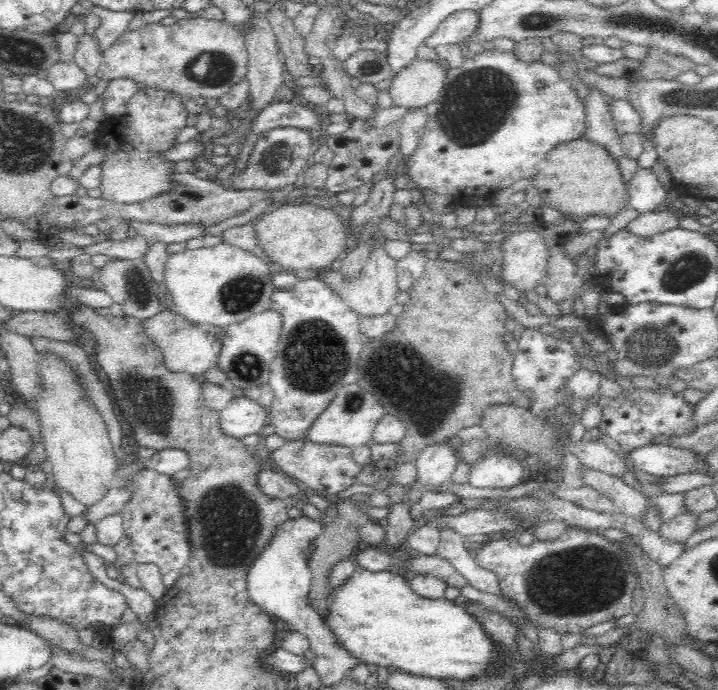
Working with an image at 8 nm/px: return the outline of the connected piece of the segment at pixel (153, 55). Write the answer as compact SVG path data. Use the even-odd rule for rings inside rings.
M185 18L179 21L140 26L136 30L128 30L103 50L102 62L96 72L94 81L107 83L120 78L135 80L141 87L150 87L168 91L186 98L206 99L222 96L247 69L247 48L245 40L240 37L223 20L205 20L204 18Z

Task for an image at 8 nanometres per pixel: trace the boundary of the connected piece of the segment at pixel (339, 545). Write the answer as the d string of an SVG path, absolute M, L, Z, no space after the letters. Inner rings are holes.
M347 496L337 500L340 503L338 506L338 515L333 518L330 523L323 527L322 532L317 536L316 550L312 554L312 558L308 561L308 568L312 573L312 588L310 590L310 601L318 610L326 611L327 601L325 596L328 590L328 575L330 570L338 562L346 560L352 556L360 548L360 530L363 525L369 521L368 516L360 512L360 509L354 505L354 501ZM343 500L343 502L342 502Z

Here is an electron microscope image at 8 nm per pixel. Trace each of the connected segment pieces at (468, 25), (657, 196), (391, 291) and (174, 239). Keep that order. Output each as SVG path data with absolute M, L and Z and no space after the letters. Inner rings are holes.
M478 10L452 12L438 29L426 38L425 43L432 48L441 44L462 44L479 32L480 24L481 12Z
M644 166L634 170L627 187L631 198L629 206L642 213L662 206L668 193L658 180L654 168Z
M377 231L372 256L368 262L355 275L346 275L340 270L330 267L321 269L317 279L323 282L342 302L348 305L359 315L382 314L388 312L395 304L395 295L398 290L395 260L390 258L382 247L384 237Z
M132 220L132 232L140 233L151 239L153 243L162 241L173 247L182 247L187 240L200 238L212 228L202 222L187 222L176 224L149 223Z

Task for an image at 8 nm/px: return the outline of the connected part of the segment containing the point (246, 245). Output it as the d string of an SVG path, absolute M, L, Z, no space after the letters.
M254 220L244 221L244 224L240 224L240 226L230 227L223 232L221 238L227 243L239 246L244 250L258 255L269 265L273 265L275 268L283 271L283 266L278 264L278 261L274 262L272 255L266 253L266 251L262 248L260 237L258 237L258 233L256 233L256 225Z

